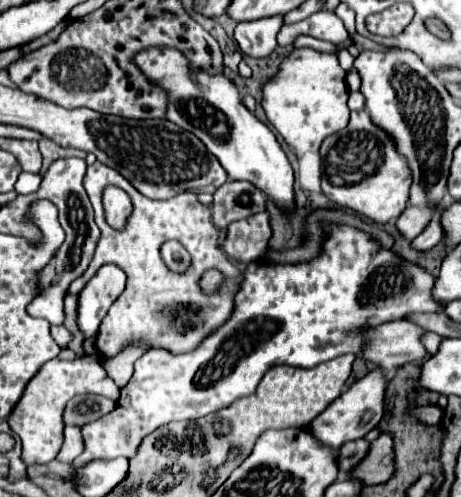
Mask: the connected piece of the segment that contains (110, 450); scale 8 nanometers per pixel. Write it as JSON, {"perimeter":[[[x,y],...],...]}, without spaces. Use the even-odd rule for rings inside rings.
{"perimeter":[[[330,226],[328,228],[328,236],[326,236],[326,242],[324,242],[324,252],[314,258],[312,262],[306,262],[306,264],[294,264],[294,266],[270,266],[266,264],[264,260],[256,260],[252,264],[248,264],[246,272],[244,272],[244,284],[242,288],[238,290],[236,294],[236,310],[232,314],[232,318],[216,332],[216,334],[210,334],[196,350],[188,352],[188,354],[180,354],[180,356],[172,356],[164,350],[148,350],[144,356],[140,356],[134,364],[134,374],[130,378],[130,382],[120,390],[120,398],[118,398],[118,406],[110,412],[110,414],[104,414],[102,418],[82,426],[82,438],[84,438],[84,452],[72,462],[72,466],[86,466],[88,462],[92,460],[106,460],[106,458],[118,458],[118,456],[124,456],[124,458],[134,458],[136,452],[138,452],[138,446],[140,442],[152,432],[156,430],[158,426],[162,424],[168,424],[168,422],[174,422],[174,420],[194,420],[194,418],[200,418],[200,416],[206,416],[206,414],[212,414],[212,412],[218,412],[226,406],[230,406],[236,398],[244,396],[246,392],[254,392],[256,386],[260,384],[262,376],[276,364],[288,364],[288,366],[298,366],[298,368],[312,368],[322,362],[332,360],[342,354],[356,354],[362,350],[362,330],[368,328],[368,326],[378,326],[382,322],[390,322],[390,320],[402,320],[408,312],[440,312],[442,306],[436,306],[436,302],[432,302],[432,296],[430,296],[430,290],[432,290],[432,282],[434,282],[434,276],[420,270],[420,266],[416,264],[410,264],[402,258],[398,258],[394,252],[390,250],[384,250],[378,246],[378,242],[374,242],[368,234],[360,232],[360,230],[354,230],[354,228],[348,228],[348,226]]]}

